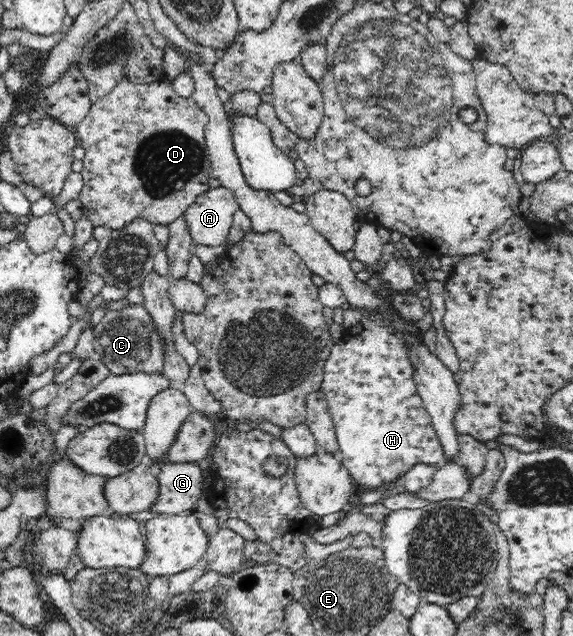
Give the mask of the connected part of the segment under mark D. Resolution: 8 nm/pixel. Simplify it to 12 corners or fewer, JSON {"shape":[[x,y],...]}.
{"shape":[[123,79],[72,128],[94,226],[183,215],[209,117]]}

